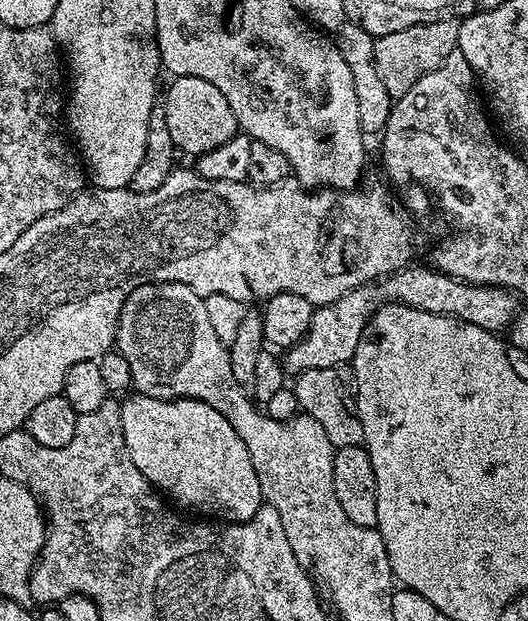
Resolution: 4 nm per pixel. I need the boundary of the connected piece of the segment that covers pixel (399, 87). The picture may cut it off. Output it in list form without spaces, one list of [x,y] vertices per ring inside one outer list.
[[[444,17],[433,21],[425,21],[419,25],[409,25],[400,31],[392,31],[392,35],[384,35],[374,39],[374,58],[376,71],[380,71],[380,83],[388,91],[391,99],[402,97],[416,84],[416,79],[424,79],[428,71],[436,71],[448,55],[458,47],[460,24],[455,18]]]

